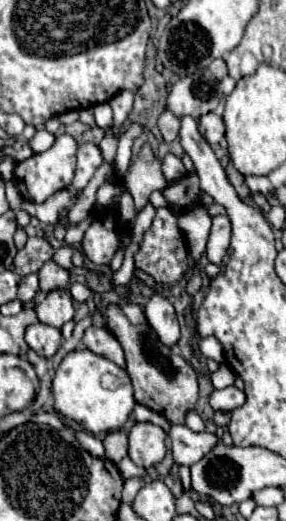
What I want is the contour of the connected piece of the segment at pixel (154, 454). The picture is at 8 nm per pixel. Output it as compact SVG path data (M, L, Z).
M135 422L129 430L129 458L143 468L155 466L165 456L165 430L151 422Z

